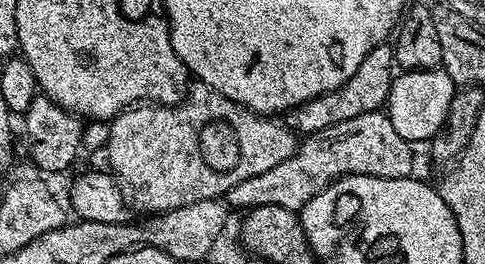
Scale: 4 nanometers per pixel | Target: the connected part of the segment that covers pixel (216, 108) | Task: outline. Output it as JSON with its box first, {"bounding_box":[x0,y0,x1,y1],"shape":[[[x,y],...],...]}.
{"bounding_box":[106,85,299,215],"shape":[[[191,85],[186,97],[177,106],[135,104],[122,111],[109,123],[110,139],[106,142],[106,154],[110,157],[109,169],[127,191],[132,192],[135,207],[150,210],[151,215],[163,210],[184,208],[184,204],[196,204],[196,200],[212,200],[225,196],[240,180],[249,180],[276,168],[280,160],[288,160],[298,149],[299,139],[289,125],[270,116],[254,114],[248,108],[228,100],[211,86]]]}

